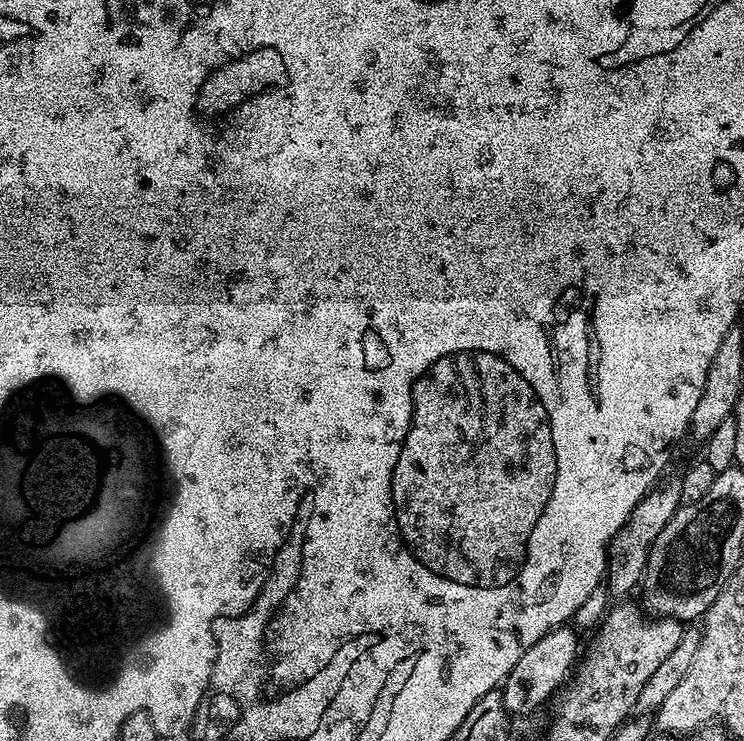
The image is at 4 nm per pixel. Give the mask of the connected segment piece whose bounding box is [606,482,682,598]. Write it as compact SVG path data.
M661 483L653 487L648 495L643 496L634 506L620 529L616 531L616 539L608 545L608 558L606 561L606 587L613 597L628 598L632 591L641 583L642 577L648 571L648 550L658 534L670 522L670 518L679 510L682 503L679 483Z

